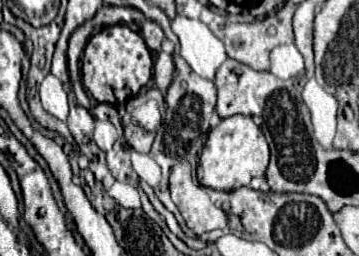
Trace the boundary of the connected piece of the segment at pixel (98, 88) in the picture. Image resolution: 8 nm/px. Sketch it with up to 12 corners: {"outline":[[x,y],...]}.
{"outline":[[126,25],[88,41],[82,83],[116,105],[152,79],[152,53]]}

